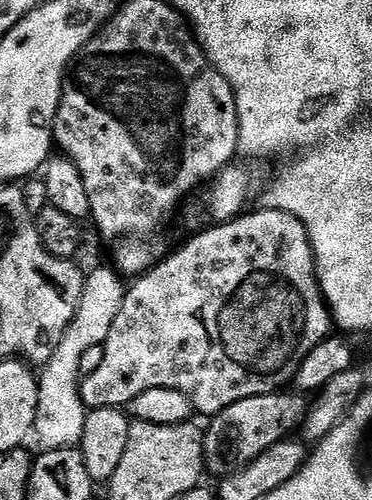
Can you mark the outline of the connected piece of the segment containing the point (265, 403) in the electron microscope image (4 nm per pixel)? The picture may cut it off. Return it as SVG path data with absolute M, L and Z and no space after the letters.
M291 390L270 392L264 396L233 402L233 406L210 417L208 424L211 425L203 432L203 462L210 475L212 472L215 478L228 476L230 472L236 472L238 468L244 468L249 462L253 462L253 458L265 454L269 446L292 435L291 430L300 425L309 404L302 395L287 391Z

